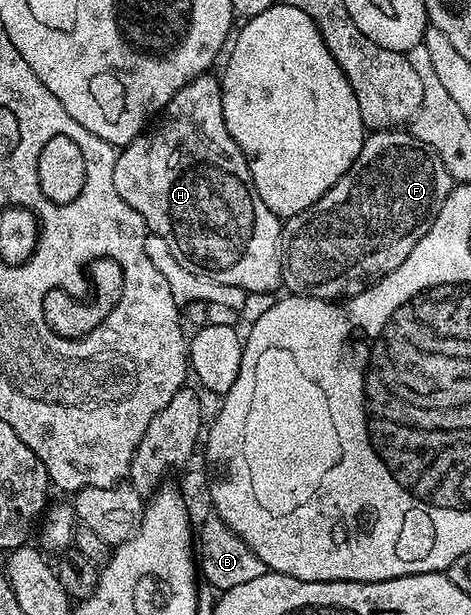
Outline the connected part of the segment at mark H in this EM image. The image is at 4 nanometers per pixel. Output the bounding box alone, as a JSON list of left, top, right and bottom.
[114,72,284,295]

